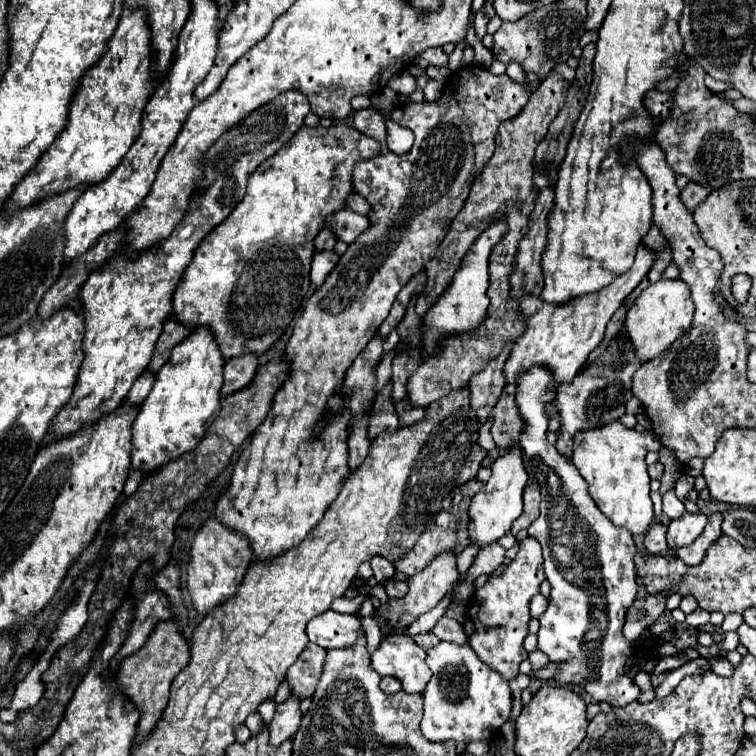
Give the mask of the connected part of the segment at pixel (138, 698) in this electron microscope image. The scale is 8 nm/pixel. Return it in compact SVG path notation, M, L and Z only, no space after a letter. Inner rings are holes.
M172 620L160 622L152 634L148 636L146 644L134 652L132 656L124 658L120 664L120 670L116 674L116 680L120 684L122 694L128 694L128 700L136 706L140 712L140 722L134 738L134 746L138 746L150 732L156 728L156 724L162 718L162 712L168 704L168 690L174 680L174 676L188 664L190 652L188 652L188 640L182 638L182 634L174 628L176 624Z

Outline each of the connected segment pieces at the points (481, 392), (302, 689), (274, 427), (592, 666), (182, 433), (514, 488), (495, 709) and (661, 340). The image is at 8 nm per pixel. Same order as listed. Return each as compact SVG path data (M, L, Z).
M508 344L494 360L490 360L488 366L482 372L478 372L468 384L470 408L476 412L478 426L482 426L488 420L490 410L506 384L504 374L502 374L502 366L504 366L510 350L512 350L512 344Z
M308 644L302 656L290 666L286 682L290 684L290 692L298 700L312 698L314 688L322 676L322 666L326 662L326 650L322 646Z
M470 64L470 66L466 66L466 68L462 68L462 70L456 70L450 78L448 78L448 82L446 82L446 86L444 86L444 92L442 92L442 96L436 100L436 102L424 102L424 104L416 104L416 102L408 102L408 104L404 104L404 106L400 106L400 108L396 108L392 114L390 114L390 120L394 120L394 122L398 122L400 126L404 126L404 128L410 128L412 132L414 132L414 146L412 146L412 150L410 152L406 152L404 156L396 156L394 152L390 152L388 150L388 146L386 146L386 118L380 114L380 112L376 112L374 108L364 108L364 110L358 110L358 112L354 112L354 128L358 128L362 134L366 134L366 136L370 136L370 138L376 138L378 142L380 142L380 146L382 146L382 150L380 150L380 154L376 156L376 158L372 158L372 160L364 160L364 162L358 162L358 166L354 168L354 192L356 194L360 194L360 196L364 196L370 204L372 204L372 212L368 214L368 218L370 218L370 222L372 222L372 226L362 234L362 236L358 236L358 240L356 242L352 242L350 244L350 248L340 256L340 262L338 262L338 266L334 268L334 272L326 278L326 282L324 282L324 286L320 288L320 290L316 290L310 298L308 298L308 302L306 302L306 308L304 308L304 312L302 312L302 316L300 316L300 320L296 322L296 326L294 326L294 332L292 332L292 336L290 336L290 340L288 340L288 344L286 344L286 358L288 358L288 362L290 362L290 374L288 374L288 380L280 386L280 390L276 392L276 396L274 396L274 402L272 402L272 408L270 408L270 412L268 412L268 416L266 416L266 420L258 426L258 430L254 432L254 436L252 436L252 442L250 442L250 446L242 452L242 456L238 458L238 462L236 462L236 466L234 466L234 474L232 474L232 482L230 482L230 488L218 498L218 502L216 502L216 508L214 508L214 514L216 514L216 518L220 520L220 522L224 522L224 526L226 528L230 528L230 530L234 530L234 532L238 532L238 534L242 534L242 536L246 536L248 540L250 540L250 548L252 548L252 562L270 562L270 560L274 560L276 556L280 556L282 552L286 552L286 548L294 548L294 546L298 546L306 536L308 536L308 532L324 518L324 514L326 514L326 510L328 510L328 506L336 500L336 496L338 496L338 492L340 492L340 488L342 488L342 484L344 484L344 480L350 476L350 472L348 472L348 466L346 466L346 462L348 462L348 446L346 446L346 424L348 424L348 420L350 420L350 414L338 414L336 418L334 418L334 422L330 424L330 426L326 426L324 430L322 430L322 434L314 434L312 430L314 430L314 426L316 426L316 422L322 418L322 414L324 414L324 408L326 408L326 400L328 400L328 396L334 392L334 388L336 386L340 386L342 384L342 380L344 380L344 374L346 374L346 370L348 370L348 366L352 364L352 360L362 352L362 348L368 344L368 340L376 334L376 330L378 330L378 326L384 322L384 318L388 316L388 312L390 312L390 308L392 308L392 304L394 304L394 300L396 300L396 294L408 284L408 280L418 272L418 270L422 270L424 268L424 264L436 254L436 248L438 248L438 244L442 242L442 238L446 236L446 230L450 228L450 222L454 220L454 216L460 212L460 208L464 206L464 200L466 200L466 196L468 196L468 192L470 192L470 186L472 186L472 182L474 182L474 178L482 172L482 166L492 158L492 152L494 152L494 136L496 136L496 130L498 130L498 126L504 122L504 120L510 120L510 118L514 118L524 106L526 106L526 102L528 102L528 98L530 98L530 92L526 92L526 88L524 86L520 86L520 84L516 84L514 80L510 80L506 74L502 74L502 76L494 76L490 70L486 70L486 68L480 68L480 66L476 66L476 64Z
M542 366L530 368L526 374L518 378L518 410L526 422L522 430L522 450L528 462L530 472L540 484L542 490L542 506L538 520L528 528L528 534L542 544L546 578L552 584L550 604L548 610L538 618L540 632L538 632L538 650L542 650L550 660L564 662L554 676L554 680L562 684L578 684L582 686L594 702L608 702L612 708L622 708L634 702L640 694L634 680L624 672L624 664L632 654L632 646L622 638L622 624L628 606L636 600L638 584L636 584L636 544L632 534L626 528L614 526L594 504L594 500L586 492L586 482L558 450L546 440L548 430L548 416L544 416L544 404L556 398L556 388L552 386L552 376Z
M198 328L174 346L170 360L158 370L154 386L140 404L132 424L132 468L144 476L156 468L194 450L204 438L210 418L214 420L220 408L224 358L210 336L208 328Z
M512 448L508 454L498 456L492 464L492 476L484 484L484 488L472 498L470 504L470 544L478 546L478 550L496 544L498 538L502 538L506 532L510 532L512 522L522 514L522 490L528 482L528 474L522 464L522 450Z
M438 642L438 646L428 650L426 662L432 670L432 678L422 694L422 734L430 742L462 740L464 744L494 738L512 712L512 692L508 682L498 672L490 670L470 646Z
M680 278L658 280L648 288L644 288L624 320L624 328L634 346L636 356L642 362L648 362L650 358L656 358L666 348L670 348L672 342L678 340L690 328L692 314L694 314L694 302L690 298L690 290L686 282L682 282Z

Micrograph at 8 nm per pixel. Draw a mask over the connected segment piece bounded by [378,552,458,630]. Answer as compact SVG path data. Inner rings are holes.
M444 552L438 558L434 558L434 562L430 562L424 570L420 570L418 574L410 576L410 586L408 586L408 594L404 598L398 600L390 600L386 606L378 608L378 614L388 618L390 626L394 630L402 630L406 626L410 626L420 614L428 612L430 608L434 608L456 584L458 580L458 572L456 572L456 554L454 552Z

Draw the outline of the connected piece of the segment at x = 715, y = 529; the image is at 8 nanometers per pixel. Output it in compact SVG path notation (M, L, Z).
M720 514L710 516L710 520L708 520L706 528L704 528L704 536L710 538L710 540L716 540L716 538L722 534L722 532L720 532L720 524L722 524L722 520L718 520L718 518L722 518L722 516L720 516Z

